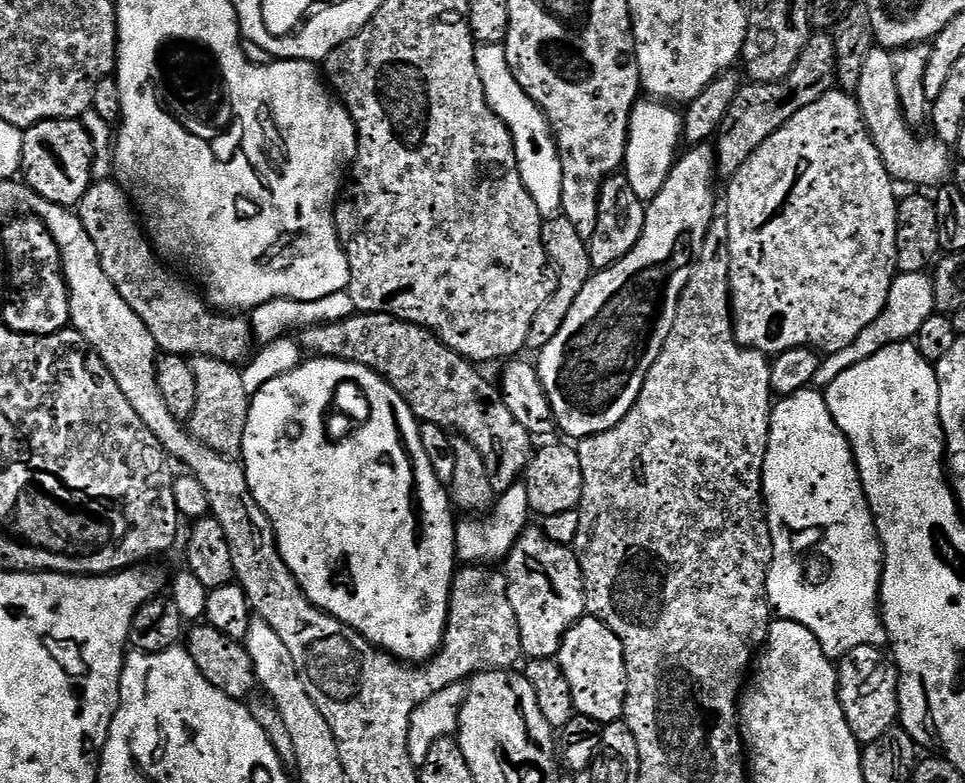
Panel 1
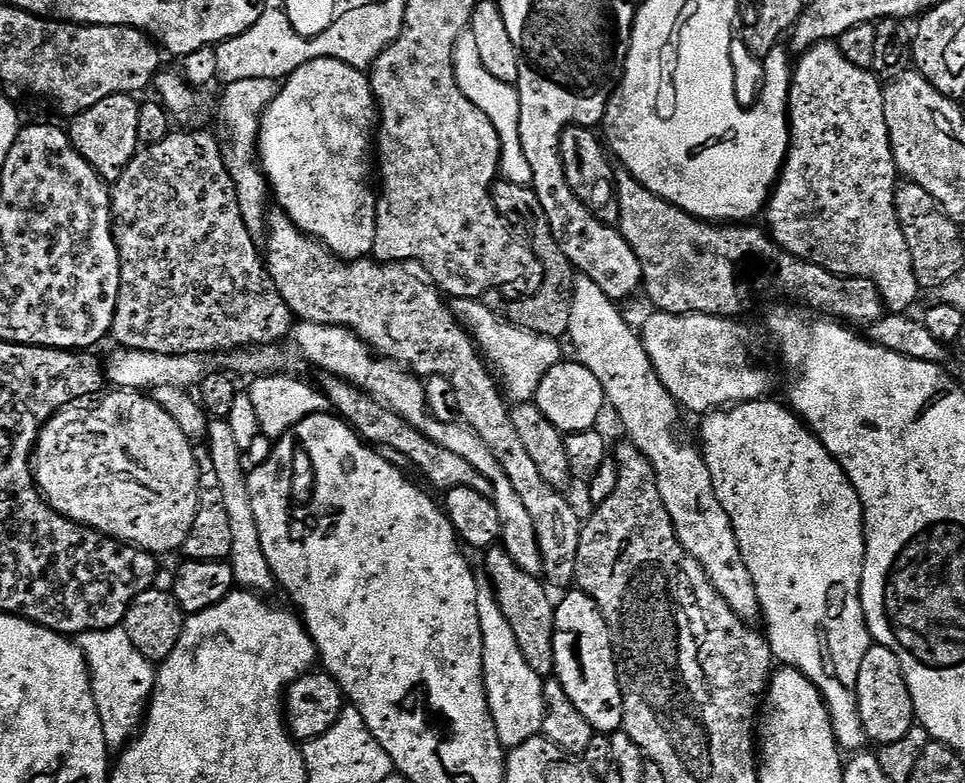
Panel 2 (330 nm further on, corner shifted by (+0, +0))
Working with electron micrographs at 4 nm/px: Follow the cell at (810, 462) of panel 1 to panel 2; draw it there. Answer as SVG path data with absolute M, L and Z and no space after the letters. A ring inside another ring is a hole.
M765 398L751 400L748 404L737 404L727 410L707 413L703 417L704 425L700 428L700 440L704 443L702 455L710 470L714 494L732 523L741 562L746 566L752 579L757 602L760 603L760 616L762 621L764 620L765 626L768 627L766 639L773 657L781 665L797 668L820 692L820 695L824 697L828 714L832 718L832 729L836 735L837 745L845 753L855 754L861 751L866 744L864 727L856 705L858 666L862 664L866 650L874 643L874 638L868 633L868 627L864 624L864 611L860 606L860 570L864 564L864 511L861 510L858 494L852 483L848 481L848 475L842 470L840 463L825 450L820 439L811 432L807 424L792 411L791 407L781 404L775 404L772 398Z

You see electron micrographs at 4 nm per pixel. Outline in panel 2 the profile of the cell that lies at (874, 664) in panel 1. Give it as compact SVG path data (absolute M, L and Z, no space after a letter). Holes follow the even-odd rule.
M873 643L866 650L862 664L858 666L856 678L856 705L860 715L864 735L873 745L898 742L898 738L906 738L906 734L914 727L912 699L909 698L908 687L904 675L898 666L898 660L890 650Z

